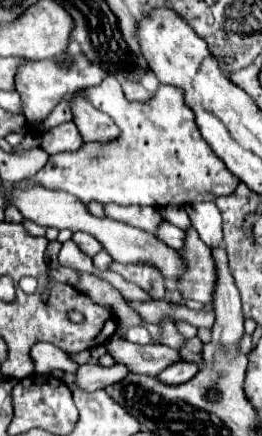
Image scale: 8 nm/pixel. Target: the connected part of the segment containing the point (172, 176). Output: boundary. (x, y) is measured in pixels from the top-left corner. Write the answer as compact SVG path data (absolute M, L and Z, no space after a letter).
M107 76L99 86L93 86L83 92L97 110L101 110L113 118L113 122L121 128L121 138L111 144L87 142L77 152L49 156L49 162L45 164L43 170L39 170L33 178L27 178L19 184L25 184L25 186L41 184L45 188L63 190L63 192L77 196L81 202L87 202L87 204L91 200L97 200L101 204L115 202L121 206L137 204L137 206L157 206L157 208L163 208L169 204L185 206L185 204L193 204L193 202L215 200L219 196L231 194L237 188L239 178L227 170L227 166L221 162L221 158L217 158L215 152L209 148L209 144L203 140L203 136L195 124L193 110L183 102L181 88L159 86L159 90L155 92L155 96L149 102L129 102L123 94L121 84L115 78Z

